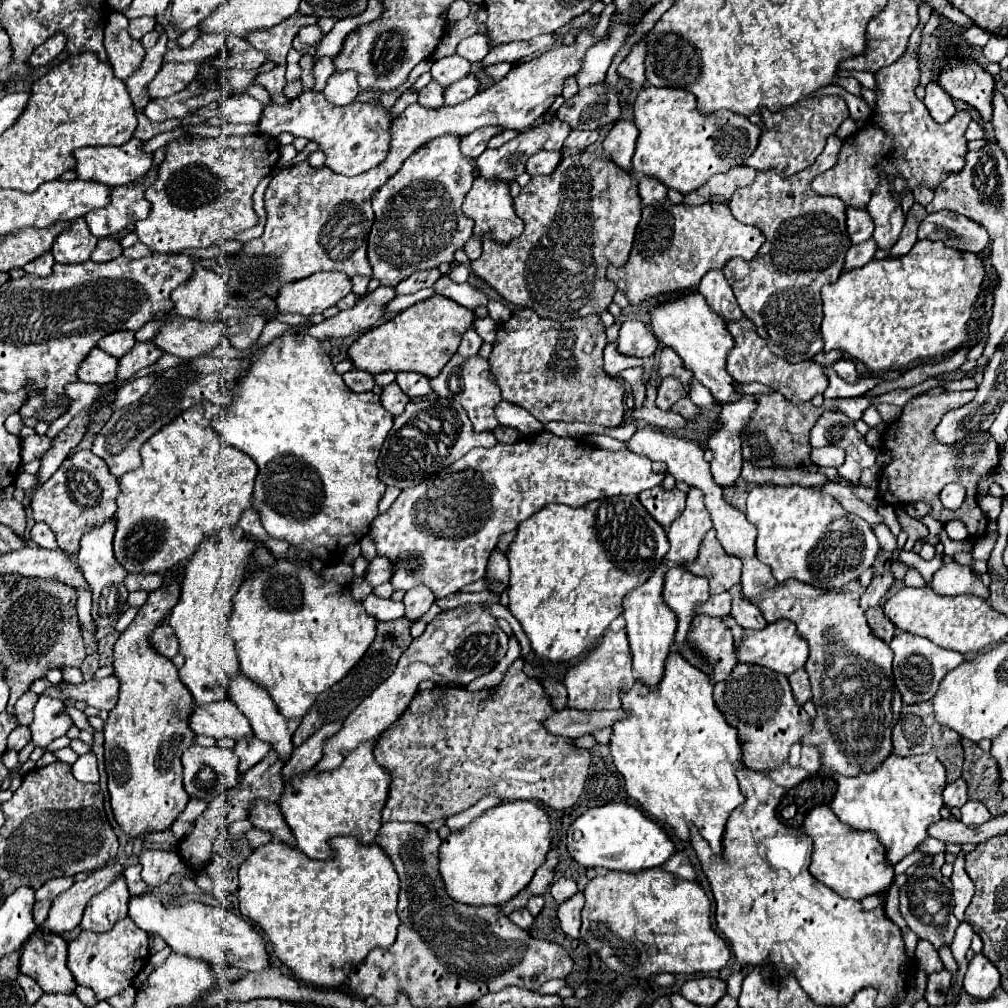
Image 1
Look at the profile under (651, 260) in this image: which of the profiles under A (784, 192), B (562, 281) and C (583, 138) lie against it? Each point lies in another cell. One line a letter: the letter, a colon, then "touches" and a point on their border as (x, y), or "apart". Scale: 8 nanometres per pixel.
A: touches (747, 224)
B: touches (628, 254)
C: apart

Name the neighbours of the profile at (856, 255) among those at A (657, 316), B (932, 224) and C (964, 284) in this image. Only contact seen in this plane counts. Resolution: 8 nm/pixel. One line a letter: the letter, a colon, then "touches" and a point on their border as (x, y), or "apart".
A: apart
B: apart
C: touches (859, 267)

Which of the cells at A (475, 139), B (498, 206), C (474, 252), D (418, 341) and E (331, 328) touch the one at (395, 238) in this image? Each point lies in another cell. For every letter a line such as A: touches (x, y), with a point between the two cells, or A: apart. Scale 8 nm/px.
A: touches (464, 153)
B: touches (462, 204)
C: touches (467, 241)
D: apart
E: touches (388, 286)

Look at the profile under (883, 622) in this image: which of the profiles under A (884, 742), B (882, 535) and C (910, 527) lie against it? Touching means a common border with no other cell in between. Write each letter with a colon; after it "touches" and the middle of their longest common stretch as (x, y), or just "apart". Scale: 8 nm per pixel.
A: touches (872, 630)
B: apart
C: apart

